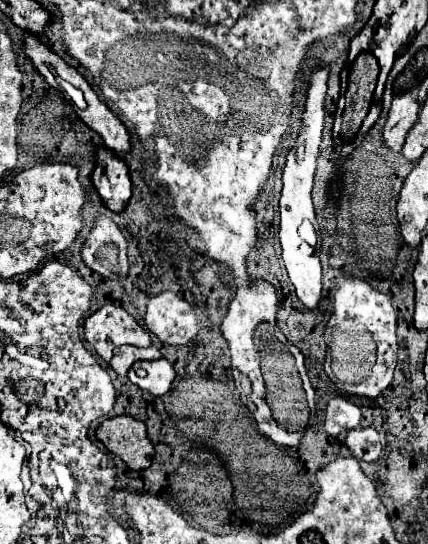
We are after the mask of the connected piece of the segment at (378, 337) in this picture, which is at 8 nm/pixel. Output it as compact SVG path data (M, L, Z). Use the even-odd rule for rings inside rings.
M343 273L339 277L339 289L333 299L335 313L325 329L327 357L325 371L339 391L361 397L379 397L393 381L397 365L397 315L387 293L375 291L371 281ZM345 313L345 315L339 315Z

